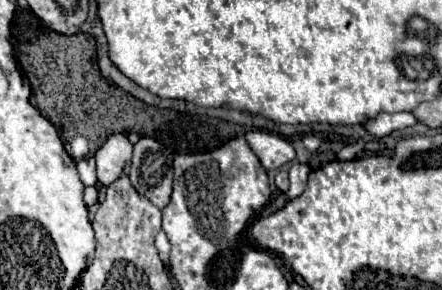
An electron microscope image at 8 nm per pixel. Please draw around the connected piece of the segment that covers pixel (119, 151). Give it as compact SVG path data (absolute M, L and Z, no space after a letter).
M113 134L97 150L97 178L101 184L109 186L113 180L128 175L131 168L133 145L125 134Z

